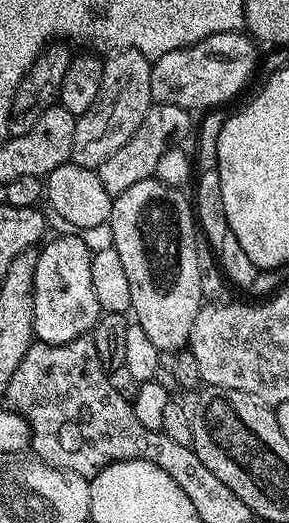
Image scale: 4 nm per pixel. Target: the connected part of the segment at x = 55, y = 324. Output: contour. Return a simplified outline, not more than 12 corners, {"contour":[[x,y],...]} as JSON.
{"contour":[[79,234],[38,248],[34,338],[84,338],[101,316]]}

